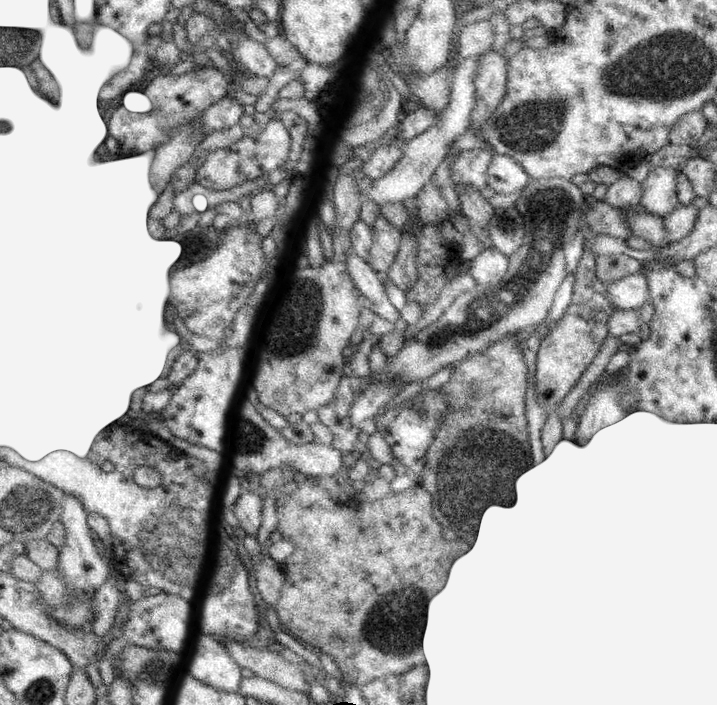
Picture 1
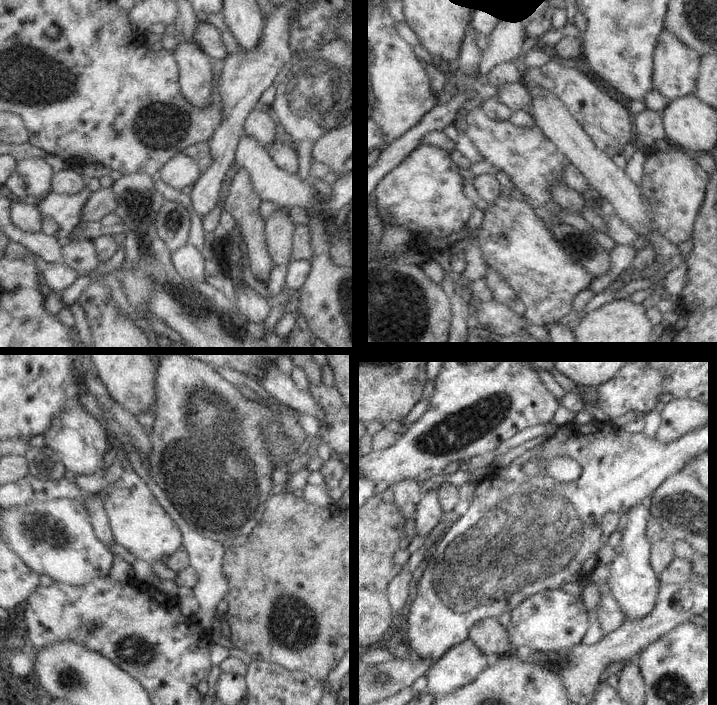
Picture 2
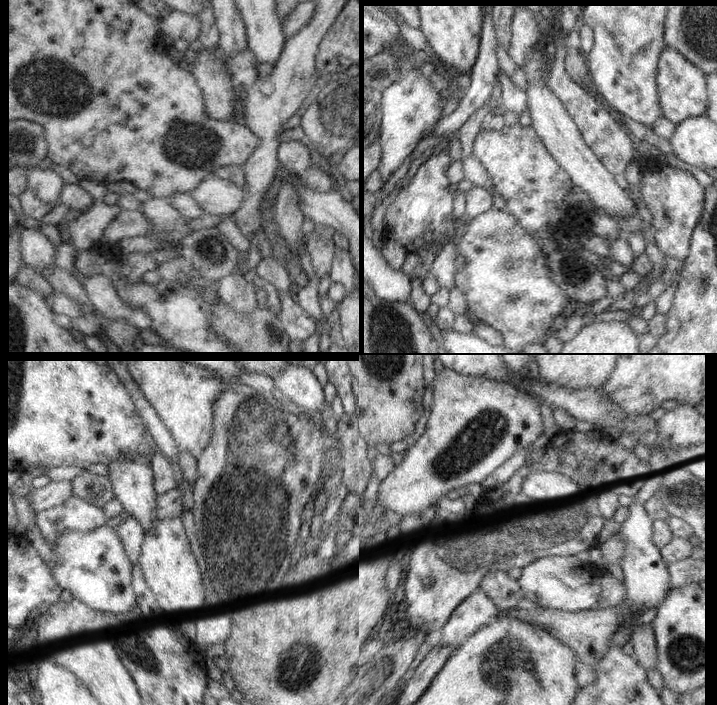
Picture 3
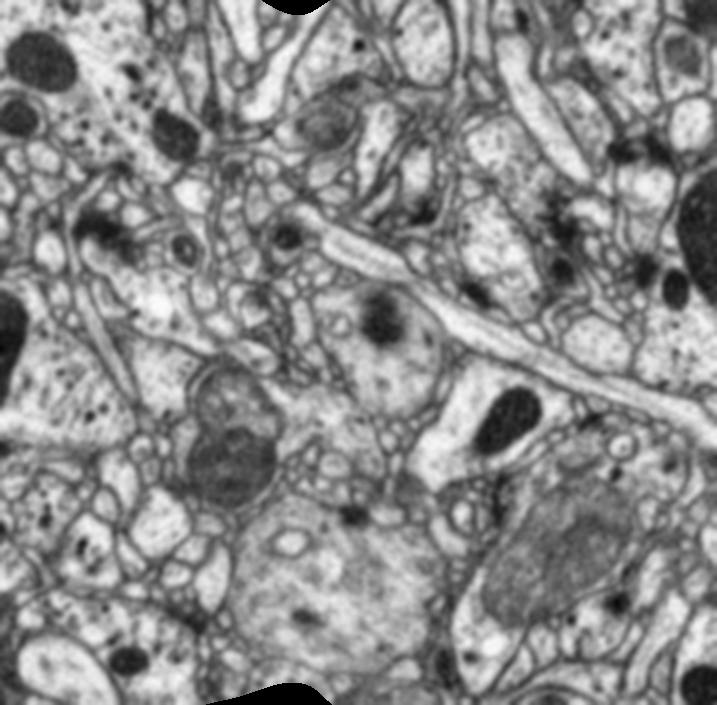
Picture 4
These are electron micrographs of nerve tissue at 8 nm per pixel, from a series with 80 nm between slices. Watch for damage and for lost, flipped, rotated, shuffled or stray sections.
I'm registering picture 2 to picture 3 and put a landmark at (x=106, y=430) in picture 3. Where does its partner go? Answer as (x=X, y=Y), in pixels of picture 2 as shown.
(x=54, y=400)

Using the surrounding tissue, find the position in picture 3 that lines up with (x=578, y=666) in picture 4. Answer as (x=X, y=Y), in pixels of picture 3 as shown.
(x=548, y=615)

